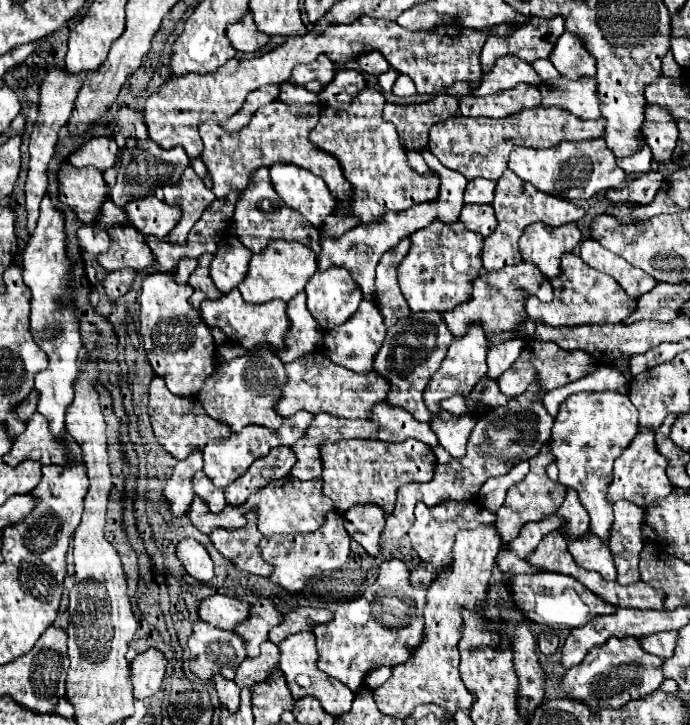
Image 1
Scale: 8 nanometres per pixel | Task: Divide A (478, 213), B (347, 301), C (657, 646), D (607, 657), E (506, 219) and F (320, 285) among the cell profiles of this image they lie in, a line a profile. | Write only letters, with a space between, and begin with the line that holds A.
A
B F
C
D
E

